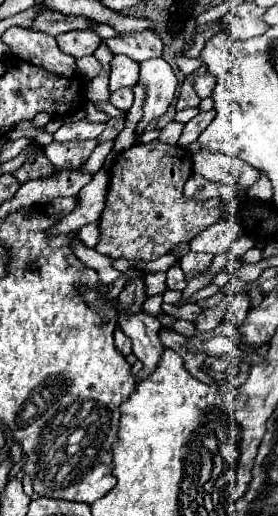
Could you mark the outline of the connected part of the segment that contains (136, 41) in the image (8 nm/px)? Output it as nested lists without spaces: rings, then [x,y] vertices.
[[[153,30],[127,32],[115,38],[109,38],[109,48],[113,54],[125,54],[135,62],[145,60],[145,56],[155,58],[163,54],[163,42]]]

